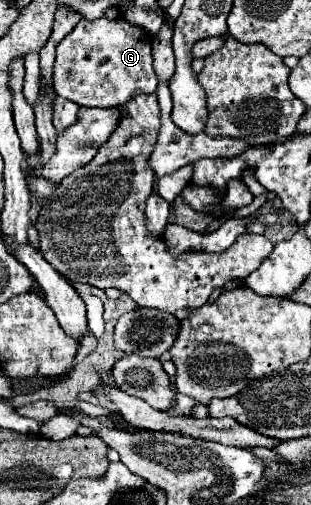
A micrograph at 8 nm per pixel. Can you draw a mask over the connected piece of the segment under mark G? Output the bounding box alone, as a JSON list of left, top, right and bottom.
[56,19,158,107]

